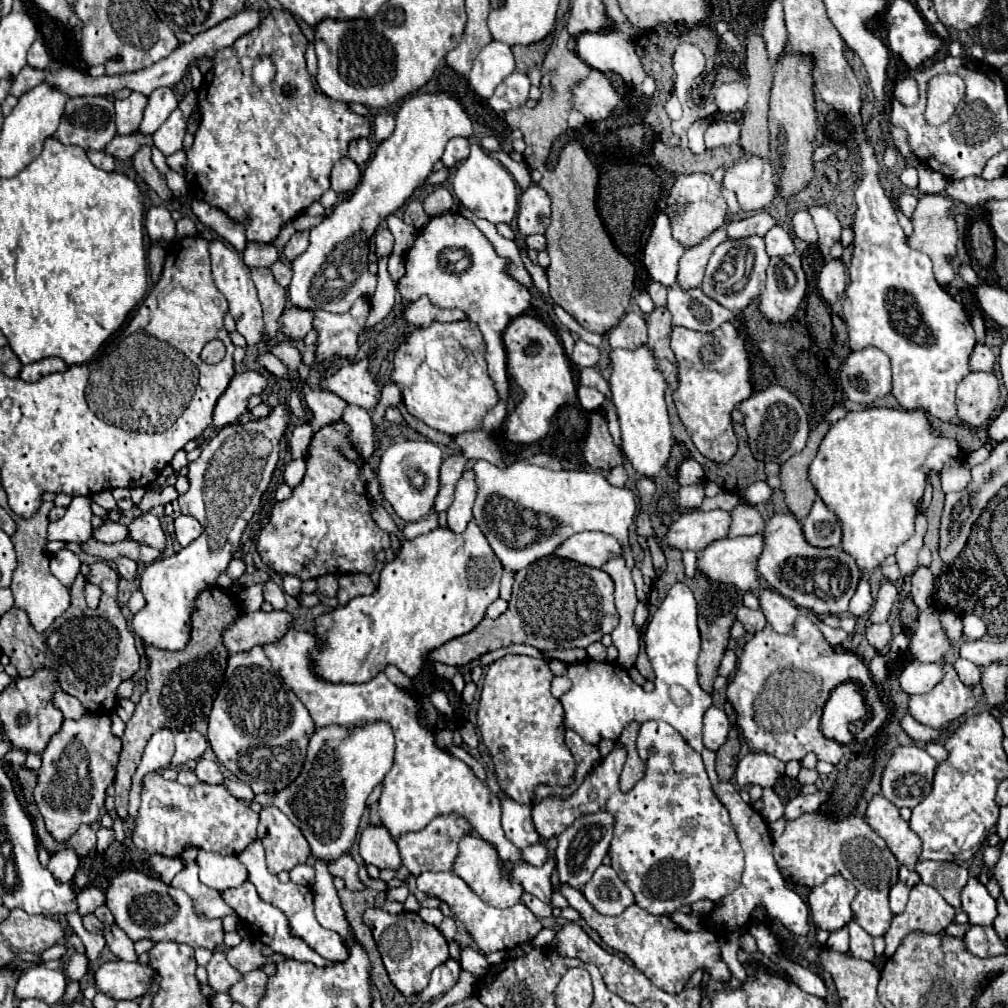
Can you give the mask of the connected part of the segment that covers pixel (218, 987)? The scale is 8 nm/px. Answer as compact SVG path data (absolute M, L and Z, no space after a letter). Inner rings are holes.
M214 951L214 957L210 959L206 971L208 983L214 991L230 991L242 979L242 973L226 961L226 955L222 951Z

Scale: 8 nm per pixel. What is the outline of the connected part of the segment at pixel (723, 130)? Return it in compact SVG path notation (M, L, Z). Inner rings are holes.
M714 121L706 131L706 147L724 147L738 143L740 139L740 121Z

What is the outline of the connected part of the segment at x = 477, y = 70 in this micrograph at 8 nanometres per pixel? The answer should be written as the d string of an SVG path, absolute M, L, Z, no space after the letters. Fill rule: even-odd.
M492 41L474 59L468 83L482 99L488 99L512 71L514 71L514 57L510 47L506 43Z

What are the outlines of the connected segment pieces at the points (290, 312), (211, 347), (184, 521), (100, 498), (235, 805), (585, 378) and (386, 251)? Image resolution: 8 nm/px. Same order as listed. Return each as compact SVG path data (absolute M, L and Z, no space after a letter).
M286 307L280 315L280 331L288 339L302 339L312 329L312 311L300 311L300 307Z
M212 340L204 346L200 357L206 363L216 364L224 358L225 353L224 344L220 340Z
M180 515L174 519L174 529L176 529L176 539L182 547L186 547L188 543L192 543L200 533L202 527L196 519L192 519L192 515Z
M100 491L100 493L96 493L92 499L94 499L100 507L104 507L104 509L108 509L108 511L116 509L116 499L112 497L110 491Z
M148 773L144 777L142 805L132 831L132 841L138 849L168 857L180 857L186 847L198 847L222 855L240 855L256 839L256 827L258 827L258 813L254 813L248 807L248 803L236 799L224 785L196 783L196 787L184 787L176 781L162 779L160 773Z
M586 367L586 369L580 371L580 385L594 387L594 389L598 389L604 397L610 399L610 385L608 385L608 381L604 381L602 375L600 375L598 371L590 369L590 367Z
M388 227L380 229L376 233L376 255L390 255L392 253L392 245L394 245L394 237L390 233Z

